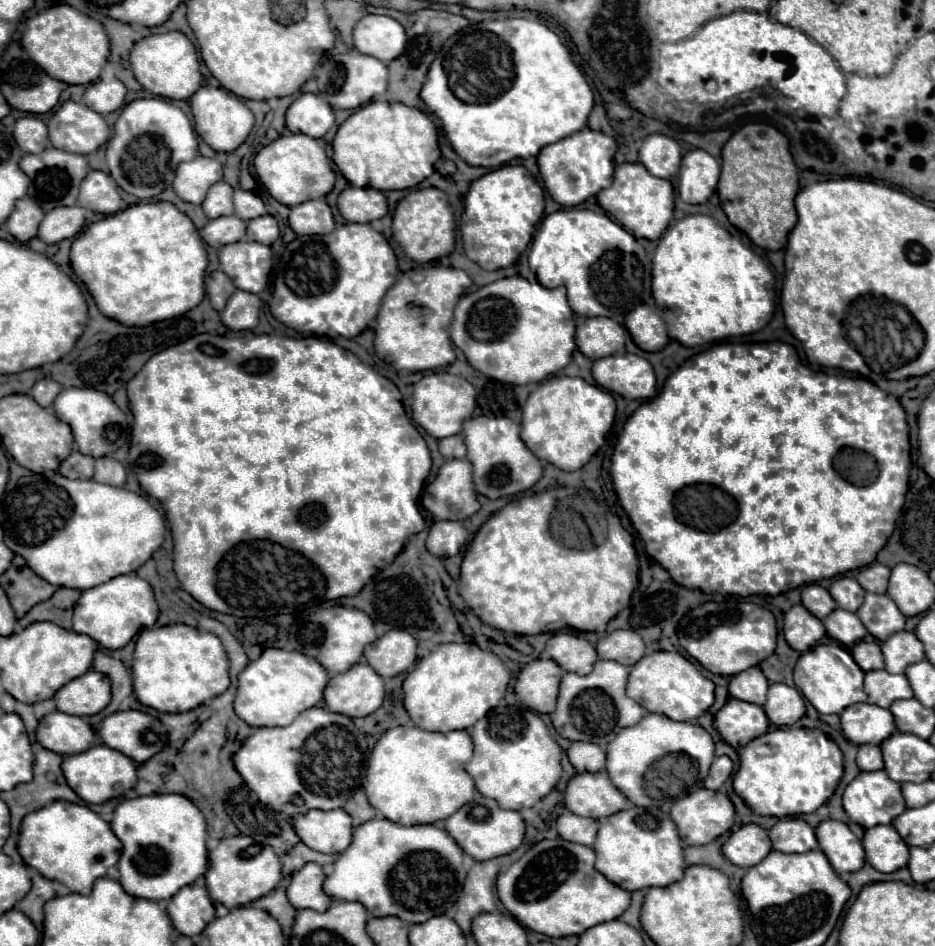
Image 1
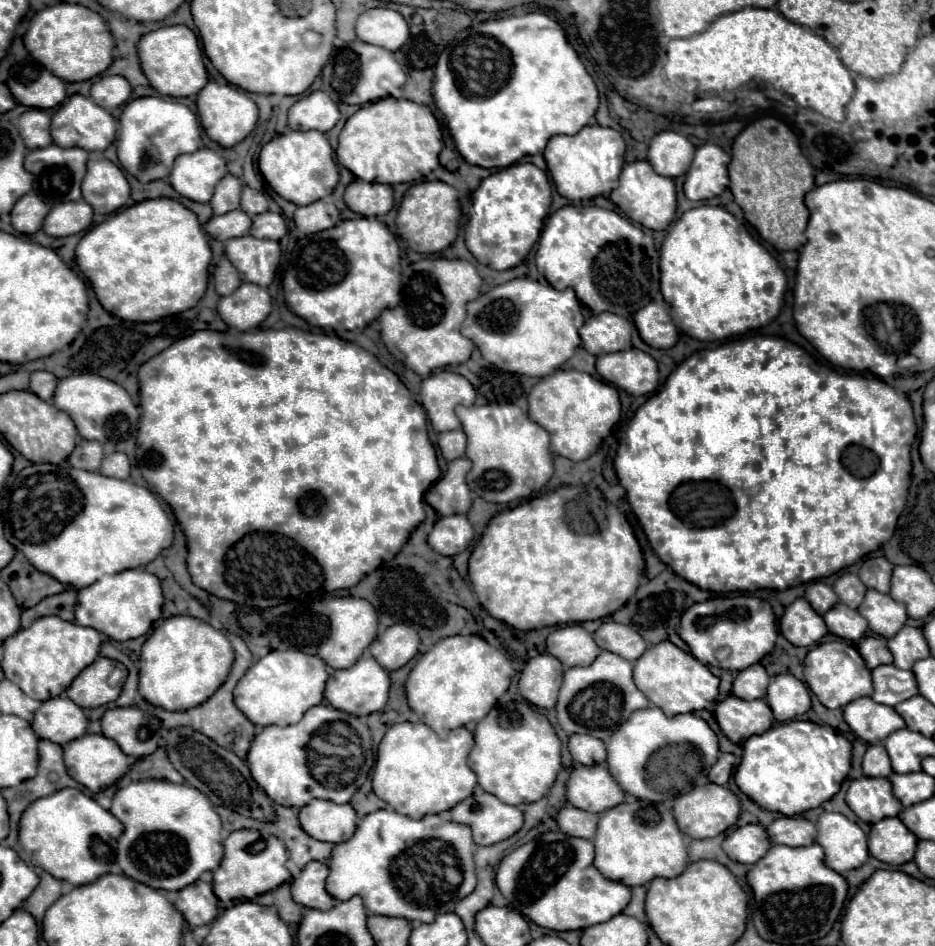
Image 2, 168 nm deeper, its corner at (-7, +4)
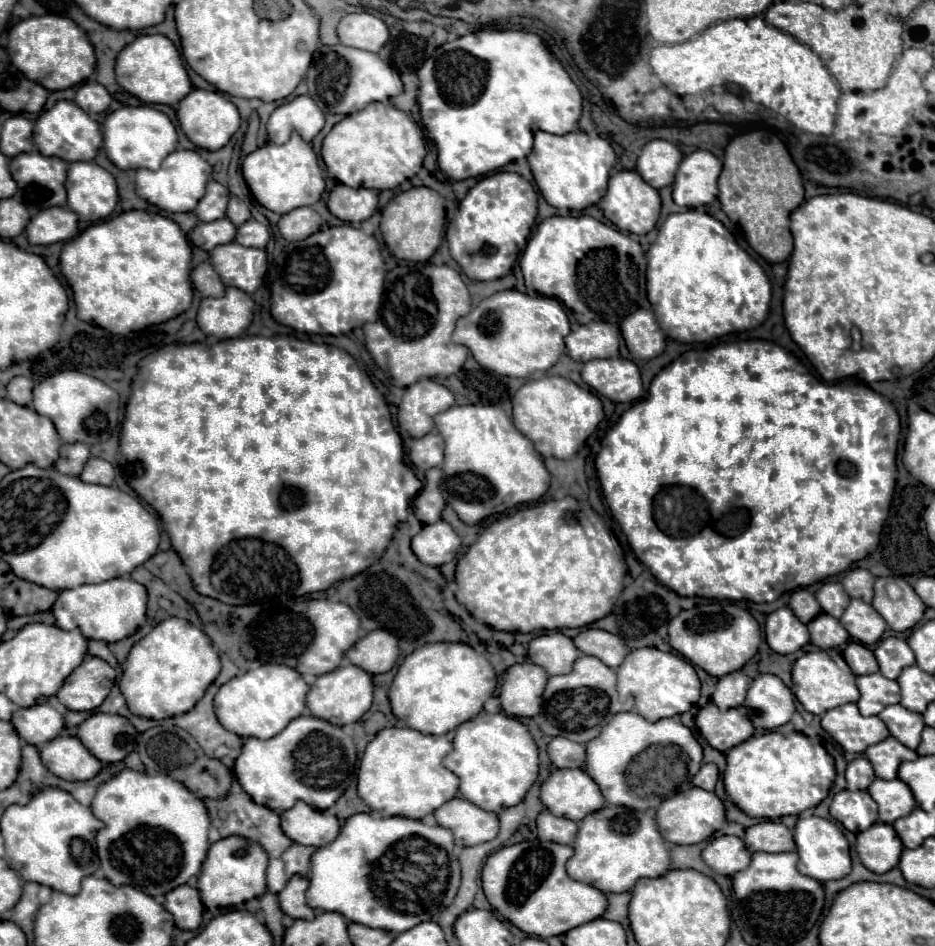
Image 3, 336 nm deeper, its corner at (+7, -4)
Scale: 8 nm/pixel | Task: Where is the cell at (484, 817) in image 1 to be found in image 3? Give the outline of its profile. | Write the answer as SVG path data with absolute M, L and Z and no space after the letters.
M452 798L444 802L434 818L440 826L454 832L458 846L474 846L478 842L488 842L498 834L498 816L490 814L464 798Z

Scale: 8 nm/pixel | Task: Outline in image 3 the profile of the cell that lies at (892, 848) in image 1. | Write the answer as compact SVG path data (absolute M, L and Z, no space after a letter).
M876 822L868 830L858 832L856 852L868 870L884 874L898 864L902 842L890 824Z

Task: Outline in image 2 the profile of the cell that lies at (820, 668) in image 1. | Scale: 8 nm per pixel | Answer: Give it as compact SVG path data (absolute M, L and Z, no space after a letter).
M838 639L814 646L804 660L804 678L826 708L844 708L856 698L872 696L870 670L866 668L857 648L845 640Z

